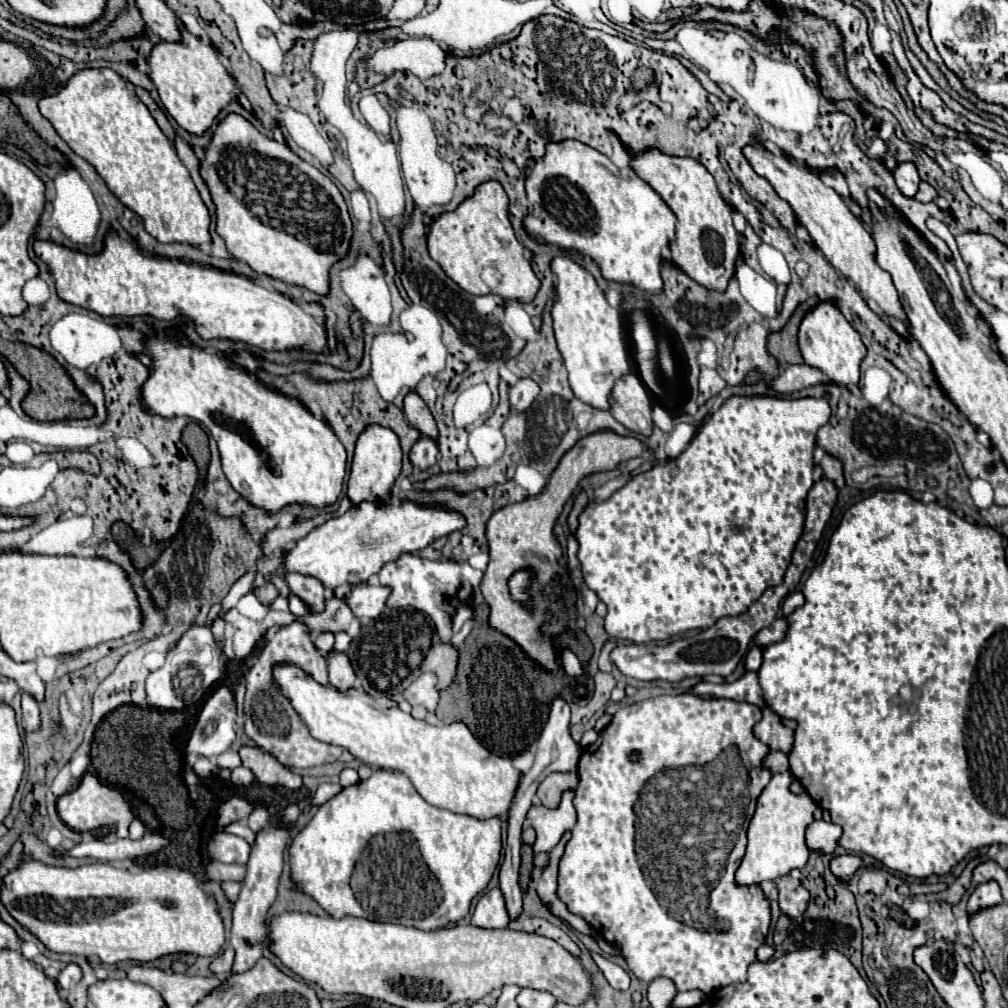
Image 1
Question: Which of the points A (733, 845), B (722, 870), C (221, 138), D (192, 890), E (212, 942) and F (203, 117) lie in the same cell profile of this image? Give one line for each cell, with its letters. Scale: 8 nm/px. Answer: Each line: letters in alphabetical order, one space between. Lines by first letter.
A B
C
D E
F

